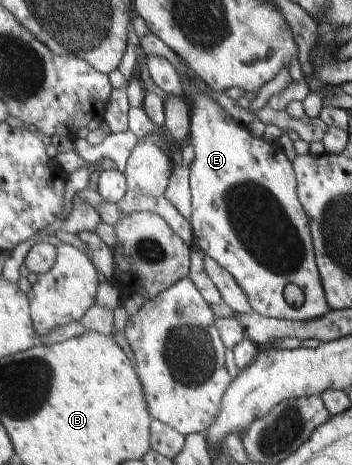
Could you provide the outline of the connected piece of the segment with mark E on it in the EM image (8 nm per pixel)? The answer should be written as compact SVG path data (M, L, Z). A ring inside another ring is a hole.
M189 67L189 77L185 81L184 93L189 93L191 100L187 100L191 106L190 121L191 133L190 139L195 147L195 162L192 164L192 173L190 176L190 185L192 188L193 209L194 213L191 219L192 229L194 230L194 239L197 248L206 254L206 256L215 259L224 269L227 269L237 281L239 285L245 289L249 301L255 312L267 318L277 320L290 320L299 322L309 322L313 319L321 319L331 311L329 299L325 295L323 288L323 279L317 264L317 255L314 245L311 221L309 215L305 211L303 203L297 192L297 175L293 162L287 159L285 151L279 147L277 142L265 141L263 137L253 135L251 130L235 121L232 115L229 115L215 99L213 99L213 90Z

